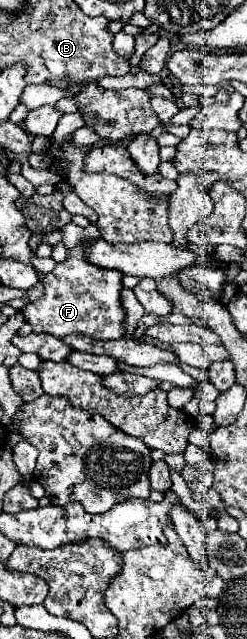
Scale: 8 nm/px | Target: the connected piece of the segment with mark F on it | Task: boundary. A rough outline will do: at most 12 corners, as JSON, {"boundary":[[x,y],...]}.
{"boundary":[[85,244],[23,308],[33,332],[125,336],[123,272]]}

